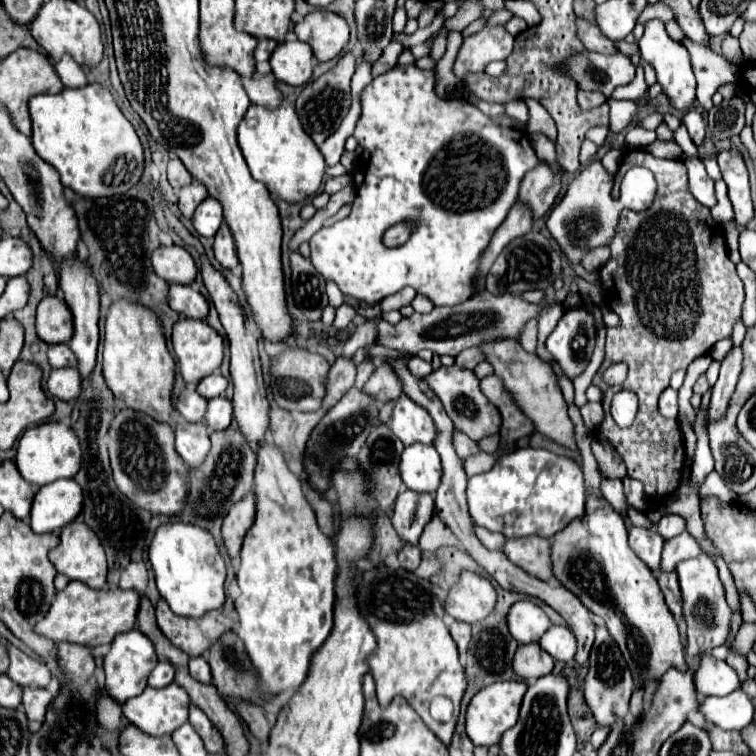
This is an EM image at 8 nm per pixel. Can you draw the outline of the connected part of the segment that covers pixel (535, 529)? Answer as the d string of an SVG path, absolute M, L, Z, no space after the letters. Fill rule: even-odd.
M519 448L503 454L489 472L469 478L467 504L475 524L491 532L501 532L505 538L531 534L551 538L573 518L583 516L583 472L581 466L567 456L543 448Z

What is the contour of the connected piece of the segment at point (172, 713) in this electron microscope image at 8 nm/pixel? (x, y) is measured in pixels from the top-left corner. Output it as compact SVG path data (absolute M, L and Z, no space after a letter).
M175 682L165 688L147 686L141 696L123 704L125 718L151 736L171 734L187 722L189 696Z

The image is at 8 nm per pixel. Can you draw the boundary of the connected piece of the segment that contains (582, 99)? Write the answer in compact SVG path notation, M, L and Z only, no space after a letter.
M579 92L577 100L579 100L581 110L591 110L591 108L597 108L597 106L607 102L607 98L599 92Z

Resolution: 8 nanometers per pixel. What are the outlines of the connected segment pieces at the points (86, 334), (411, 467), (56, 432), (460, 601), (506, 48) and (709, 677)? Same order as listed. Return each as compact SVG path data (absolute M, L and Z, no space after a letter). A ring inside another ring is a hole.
M75 258L75 268L63 268L61 272L61 290L65 292L65 304L69 306L71 314L73 314L73 336L67 342L67 346L73 350L75 358L77 358L77 370L81 374L83 380L87 380L87 376L93 372L95 368L95 358L97 358L97 342L99 342L99 290L95 280L91 280L91 270L87 268L87 264L79 262Z
M421 442L407 446L401 456L399 472L407 488L433 494L441 480L441 462L435 446Z
M45 422L45 424L33 426L33 428L25 430L25 434L19 440L15 464L21 472L21 476L29 484L35 484L35 486L49 484L57 478L73 478L75 472L79 472L79 464L81 464L79 440L77 440L75 432L61 422Z
M461 572L461 580L449 590L445 612L455 620L477 624L495 610L495 604L497 592L487 578L475 572Z
M503 26L483 28L481 32L463 40L455 60L455 76L467 72L483 72L491 60L505 60L513 50L513 36Z
M703 654L701 666L695 672L695 688L705 696L727 696L739 688L737 672L723 660Z

